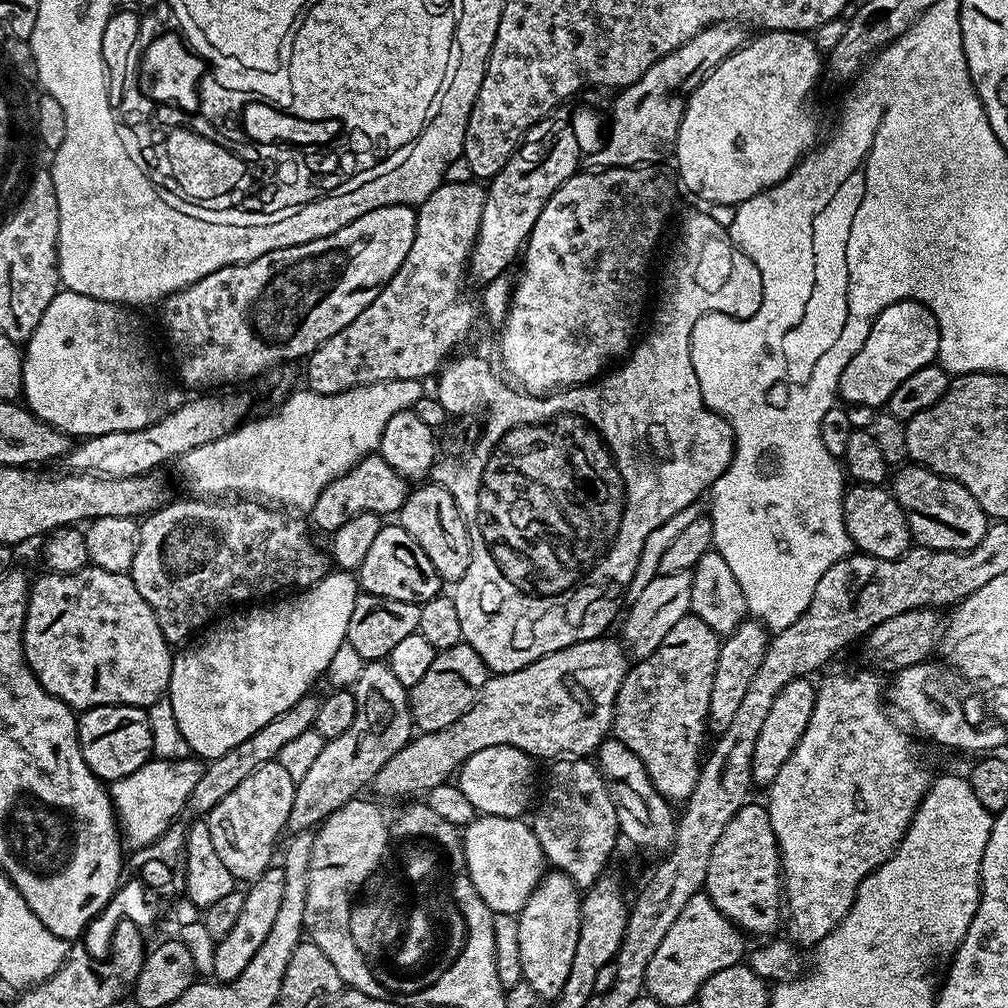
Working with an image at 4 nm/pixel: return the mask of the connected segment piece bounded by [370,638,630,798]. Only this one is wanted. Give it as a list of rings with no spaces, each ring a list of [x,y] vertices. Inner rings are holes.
[[[601,638],[598,640],[583,640],[574,646],[566,646],[562,650],[554,650],[554,654],[546,654],[542,658],[538,658],[538,662],[530,662],[530,666],[526,666],[522,670],[514,670],[513,672],[501,672],[499,674],[489,675],[488,680],[482,686],[482,690],[478,694],[478,698],[470,706],[470,710],[466,710],[466,714],[462,714],[462,718],[458,718],[454,722],[450,722],[450,726],[446,726],[442,730],[434,730],[433,732],[420,732],[413,735],[406,746],[402,746],[402,750],[398,750],[398,754],[394,754],[394,758],[390,758],[390,762],[386,762],[386,766],[382,766],[382,770],[378,770],[378,774],[371,782],[371,791],[376,791],[380,796],[408,796],[404,798],[416,798],[419,794],[426,794],[438,784],[447,784],[457,775],[458,769],[464,761],[472,754],[477,754],[480,750],[492,746],[512,746],[520,751],[524,751],[533,758],[539,756],[552,756],[551,758],[588,758],[599,749],[600,743],[609,739],[612,732],[612,713],[616,707],[616,695],[624,681],[624,675],[627,674],[630,667],[630,656],[626,651],[625,645],[619,639],[608,640],[609,638]]]

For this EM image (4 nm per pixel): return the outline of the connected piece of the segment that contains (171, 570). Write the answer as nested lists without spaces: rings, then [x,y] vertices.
[[[188,498],[188,499],[192,499],[192,500],[176,500],[173,502],[173,504],[171,504],[171,502],[165,503],[163,506],[157,508],[155,512],[149,512],[147,516],[143,517],[143,519],[139,521],[140,537],[138,538],[138,550],[134,554],[134,562],[132,563],[132,566],[130,569],[130,575],[131,575],[132,581],[134,582],[134,586],[138,586],[138,594],[142,594],[142,598],[146,598],[146,602],[154,610],[154,614],[158,618],[158,626],[162,626],[162,634],[164,635],[164,637],[168,639],[169,645],[172,645],[172,646],[183,645],[185,641],[189,639],[189,637],[187,638],[187,636],[190,635],[191,632],[197,631],[196,633],[199,633],[201,629],[203,629],[205,625],[209,623],[209,621],[207,622],[207,620],[210,619],[211,616],[215,614],[215,612],[222,611],[223,608],[227,606],[227,604],[240,604],[236,606],[244,606],[244,605],[247,605],[249,602],[263,601],[263,600],[260,600],[263,598],[263,596],[273,595],[272,597],[275,597],[277,594],[284,594],[284,593],[287,593],[289,590],[303,590],[303,589],[309,588],[310,585],[312,584],[316,584],[319,580],[322,579],[323,576],[328,575],[330,571],[329,557],[325,555],[325,553],[323,556],[323,554],[320,553],[319,550],[316,549],[315,546],[312,545],[310,541],[308,541],[308,536],[306,533],[304,533],[303,522],[300,520],[291,520],[291,518],[288,517],[291,515],[289,515],[287,511],[277,510],[275,507],[269,506],[267,503],[257,502],[255,499],[252,499],[252,498]]]

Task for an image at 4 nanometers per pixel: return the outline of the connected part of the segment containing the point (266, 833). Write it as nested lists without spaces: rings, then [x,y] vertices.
[[[276,762],[263,764],[250,774],[250,778],[242,778],[242,782],[238,782],[238,786],[234,786],[234,790],[208,812],[206,819],[214,851],[237,882],[257,880],[273,863],[272,855],[275,852],[277,855],[278,845],[288,826],[295,789],[296,781],[290,778],[285,767]]]

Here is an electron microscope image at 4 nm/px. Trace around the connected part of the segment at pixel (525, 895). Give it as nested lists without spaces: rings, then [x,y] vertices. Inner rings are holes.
[[[477,815],[476,819],[469,824],[463,825],[462,839],[464,841],[464,866],[466,879],[482,894],[482,902],[490,906],[493,914],[501,912],[516,916],[526,906],[526,902],[533,890],[536,888],[541,876],[546,871],[546,859],[542,846],[538,844],[535,834],[532,832],[531,823],[514,817],[496,817]]]

